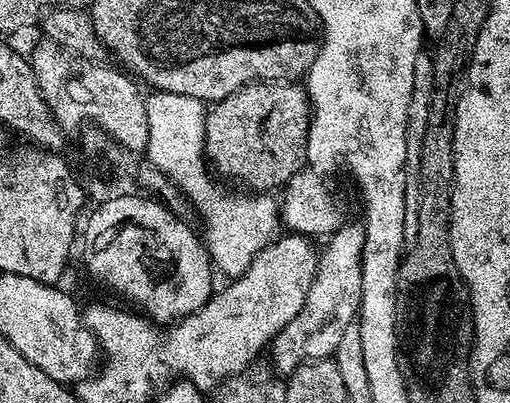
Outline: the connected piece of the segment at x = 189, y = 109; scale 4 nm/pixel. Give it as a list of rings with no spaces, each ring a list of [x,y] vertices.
[[[151,91],[146,96],[148,142],[144,156],[148,163],[163,172],[185,194],[191,209],[202,215],[200,235],[210,255],[211,265],[221,275],[223,272],[226,278],[237,278],[246,273],[248,266],[252,266],[252,258],[256,258],[260,250],[278,239],[284,225],[279,201],[273,195],[247,194],[242,190],[225,192],[217,184],[219,181],[212,175],[206,156],[207,111],[207,105],[196,98]]]

